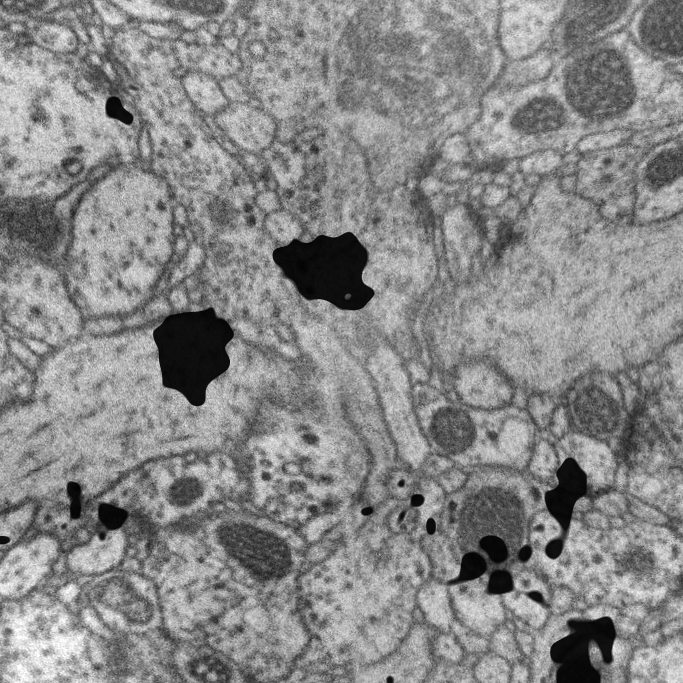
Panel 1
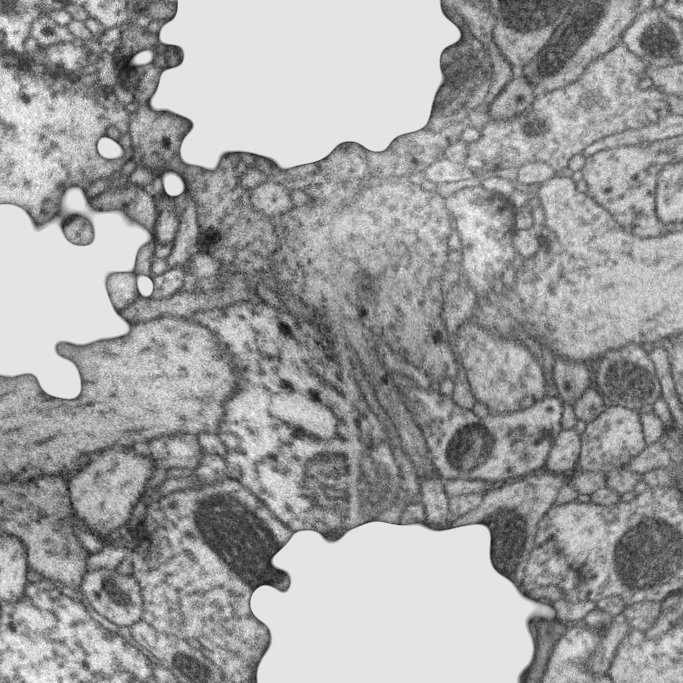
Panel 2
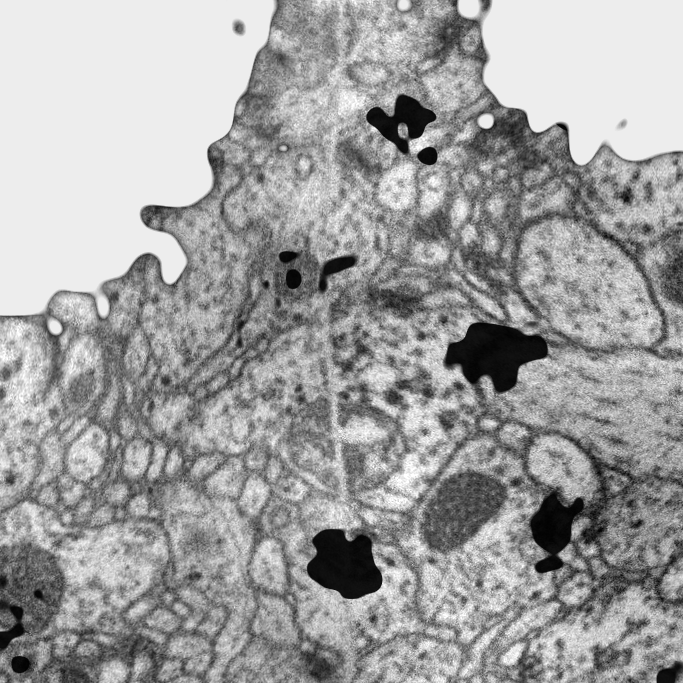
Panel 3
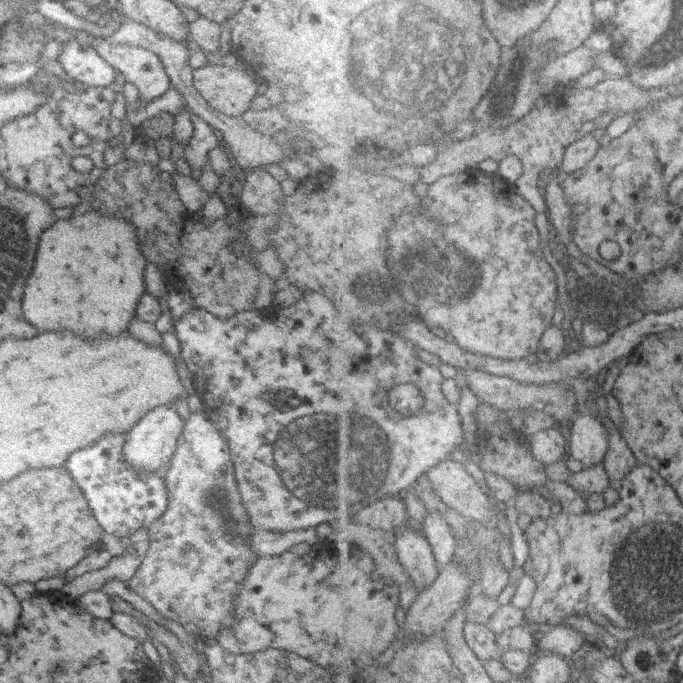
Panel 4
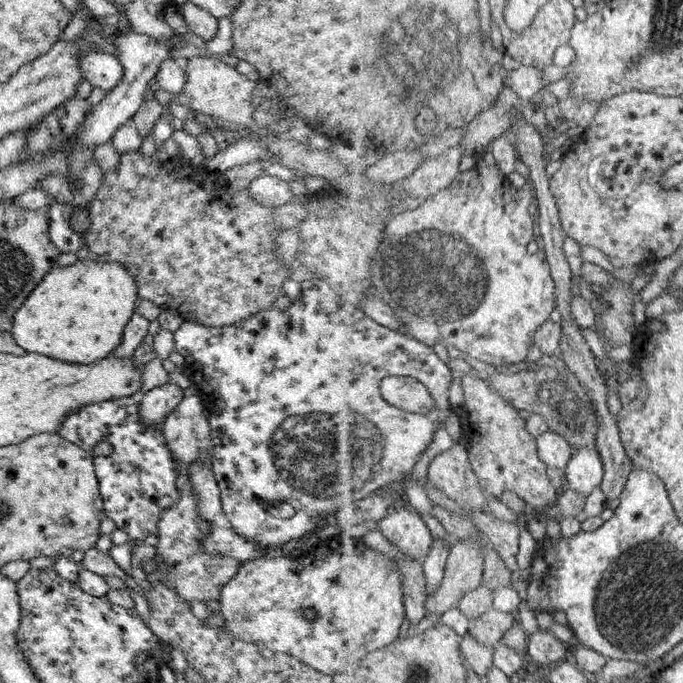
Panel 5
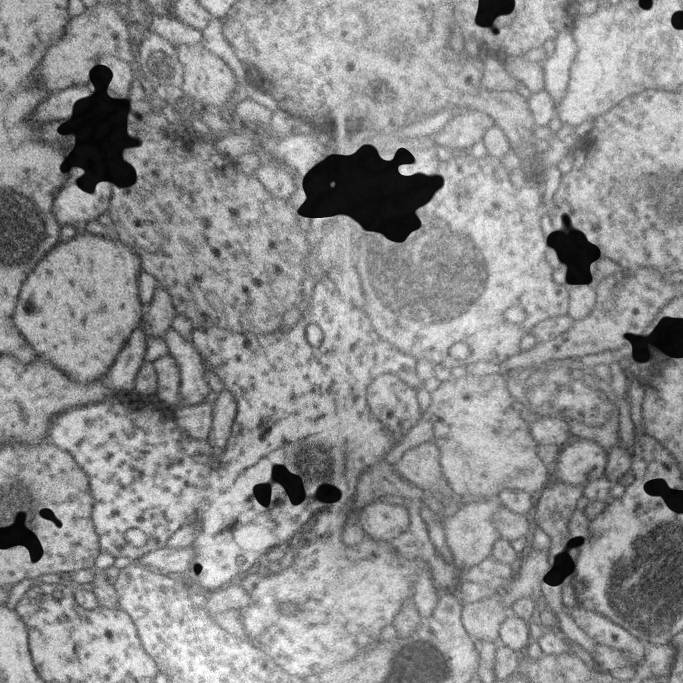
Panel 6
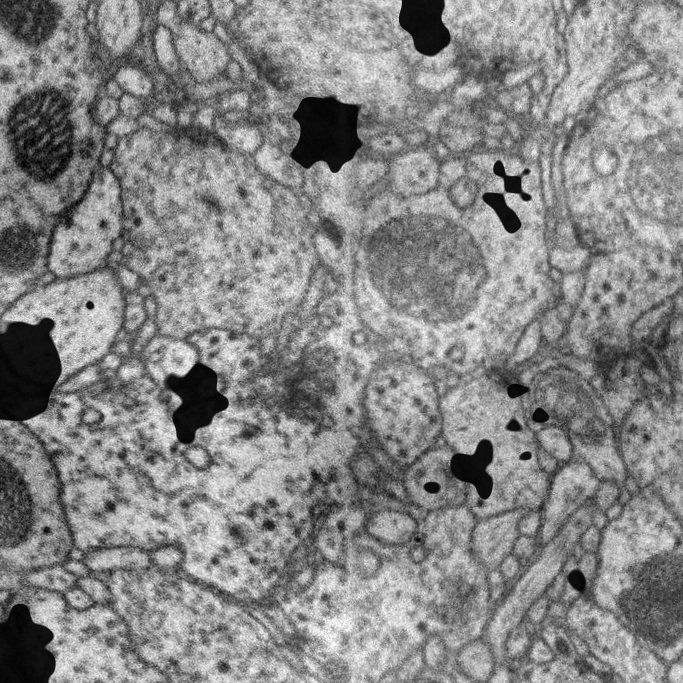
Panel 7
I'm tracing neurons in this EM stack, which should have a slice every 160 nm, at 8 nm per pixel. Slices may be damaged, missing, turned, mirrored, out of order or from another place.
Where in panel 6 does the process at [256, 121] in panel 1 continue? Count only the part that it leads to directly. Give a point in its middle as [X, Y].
[207, 80]

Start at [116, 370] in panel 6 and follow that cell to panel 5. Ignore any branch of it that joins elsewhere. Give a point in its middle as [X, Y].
[134, 331]

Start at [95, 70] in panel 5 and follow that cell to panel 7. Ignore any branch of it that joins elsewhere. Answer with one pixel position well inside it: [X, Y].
[130, 80]

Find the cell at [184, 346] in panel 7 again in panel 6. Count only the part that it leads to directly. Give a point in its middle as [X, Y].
[193, 389]

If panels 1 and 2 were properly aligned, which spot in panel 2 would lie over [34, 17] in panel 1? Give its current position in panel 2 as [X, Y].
[35, 39]

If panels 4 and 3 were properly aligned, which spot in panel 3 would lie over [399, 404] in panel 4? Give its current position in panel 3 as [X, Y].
[277, 390]

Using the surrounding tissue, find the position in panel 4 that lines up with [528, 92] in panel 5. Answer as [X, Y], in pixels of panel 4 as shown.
[531, 91]

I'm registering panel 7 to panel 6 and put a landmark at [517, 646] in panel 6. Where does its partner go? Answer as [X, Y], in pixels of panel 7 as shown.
[518, 665]

